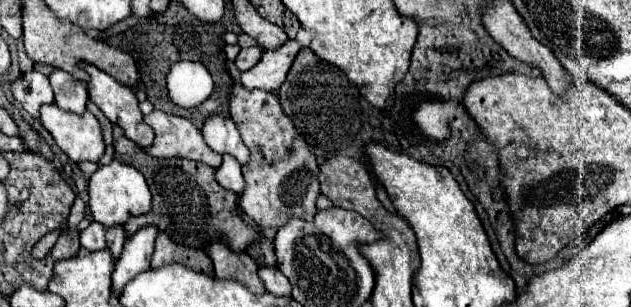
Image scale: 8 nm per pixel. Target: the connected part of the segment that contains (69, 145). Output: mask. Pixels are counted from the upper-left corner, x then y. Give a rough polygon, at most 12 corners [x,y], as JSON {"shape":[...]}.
{"shape":[[41,106],[39,122],[73,162],[105,152],[91,112]]}

